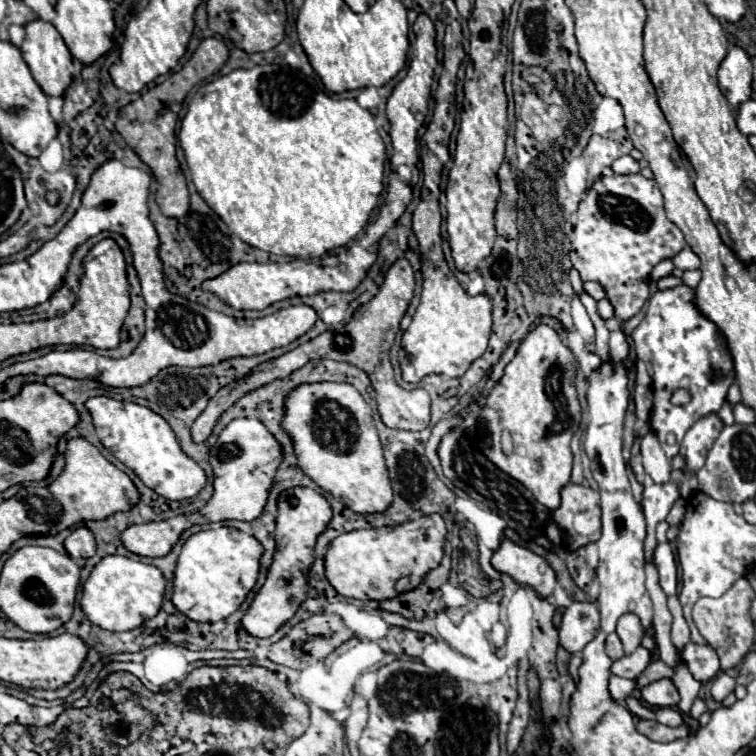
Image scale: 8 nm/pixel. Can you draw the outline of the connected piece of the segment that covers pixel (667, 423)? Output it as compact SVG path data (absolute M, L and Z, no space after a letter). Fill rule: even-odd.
M680 284L676 288L658 290L646 308L644 320L632 332L634 350L638 360L642 360L652 376L654 388L654 408L650 416L650 426L656 432L662 450L672 460L678 450L684 434L700 418L714 414L726 402L728 388L736 380L734 362L720 328L700 314L696 306L696 294L690 286ZM684 388L690 392L692 400L684 406L670 402L672 394Z

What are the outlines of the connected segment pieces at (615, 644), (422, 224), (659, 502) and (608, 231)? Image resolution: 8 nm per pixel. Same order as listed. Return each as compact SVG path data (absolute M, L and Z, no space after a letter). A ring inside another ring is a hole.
M616 632L608 634L608 638L606 638L606 652L608 652L608 656L610 656L612 660L620 660L620 658L624 656L622 642L620 642L620 638L618 638Z
M436 198L422 199L412 216L412 230L420 242L422 254L422 294L420 304L412 316L412 324L402 336L400 370L404 382L420 382L428 374L440 374L448 378L462 376L468 366L480 358L488 346L492 328L492 304L490 298L468 296L458 280L450 274L440 248L440 208Z
M664 482L664 484L652 484L652 492L644 492L644 516L646 516L646 524L648 524L648 534L644 540L644 552L646 552L646 560L652 560L652 552L656 548L656 524L662 522L670 508L674 506L674 502L680 498L680 488L676 482Z
M614 174L608 178L598 178L590 188L588 196L580 202L578 220L574 224L574 234L572 234L570 260L574 268L580 272L584 282L596 280L604 286L606 296L614 306L614 316L620 322L626 322L644 306L644 302L650 296L648 282L652 268L664 258L674 258L684 246L686 246L684 234L680 234L680 228L666 218L664 200L656 182L644 178L642 174L626 174L626 176Z

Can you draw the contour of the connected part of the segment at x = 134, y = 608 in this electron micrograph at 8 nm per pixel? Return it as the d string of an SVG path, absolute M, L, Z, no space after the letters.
M104 556L90 572L82 586L80 608L84 616L110 632L126 632L140 626L144 620L156 616L162 606L166 580L156 566L126 558L126 556Z

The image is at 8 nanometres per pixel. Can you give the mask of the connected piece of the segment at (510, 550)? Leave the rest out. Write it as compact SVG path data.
M506 538L494 552L492 566L502 574L512 576L518 584L530 586L540 598L548 598L554 592L556 576L546 560Z

